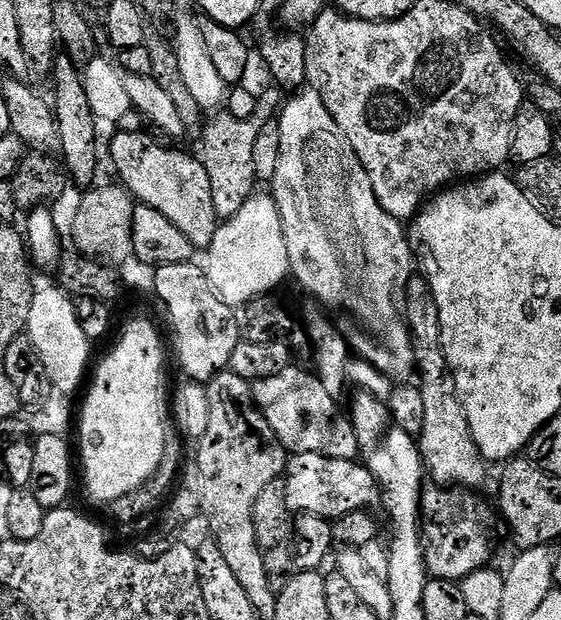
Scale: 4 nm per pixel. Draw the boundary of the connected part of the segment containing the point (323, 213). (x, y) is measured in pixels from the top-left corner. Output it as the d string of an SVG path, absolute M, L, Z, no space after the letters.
M305 89L294 94L290 99L281 107L279 112L279 166L275 169L275 177L271 181L271 187L273 187L271 188L271 194L277 203L279 217L282 218L282 237L285 239L287 254L290 258L292 278L297 278L298 285L307 294L314 295L318 299L314 300L332 316L336 322L336 327L349 343L350 348L362 360L371 364L386 380L412 380L417 369L415 349L411 341L409 325L405 322L405 316L399 306L399 297L397 301L397 294L400 296L406 290L409 280L414 278L415 275L415 256L413 250L409 247L406 228L403 226L402 220L391 217L385 212L383 205L379 205L379 201L375 197L375 189L371 189L371 177L367 177L367 169L363 169L355 149L351 149L343 129L339 129L339 125L333 120L327 109L327 105L323 105L319 93L312 89Z

